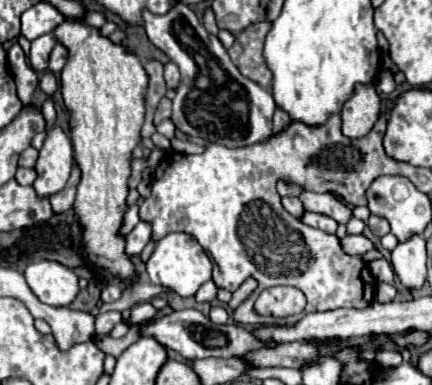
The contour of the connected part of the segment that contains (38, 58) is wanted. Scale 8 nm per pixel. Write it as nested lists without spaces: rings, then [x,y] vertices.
[[[50,33],[32,41],[32,49],[30,49],[30,57],[28,59],[30,59],[30,65],[32,65],[34,71],[46,71],[48,57],[50,57],[54,45],[56,45],[56,39]]]

